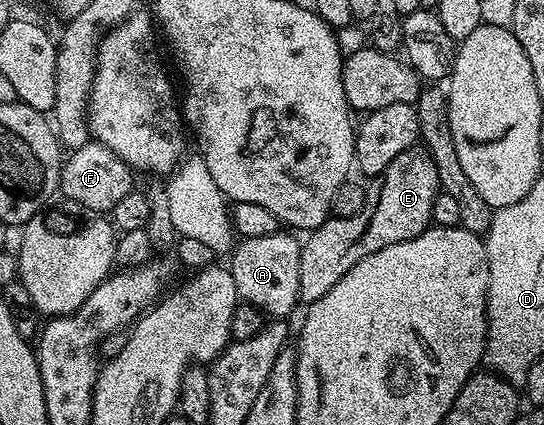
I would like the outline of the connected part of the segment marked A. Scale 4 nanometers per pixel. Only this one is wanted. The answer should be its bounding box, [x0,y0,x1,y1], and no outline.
[229,231,301,319]

